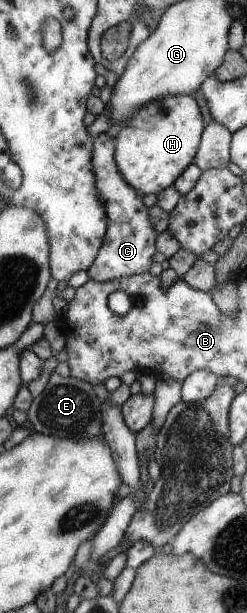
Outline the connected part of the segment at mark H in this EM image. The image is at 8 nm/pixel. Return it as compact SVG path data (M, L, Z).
M166 94L141 105L113 134L113 162L124 180L140 196L160 193L179 178L192 162L200 134L202 118L192 96Z

